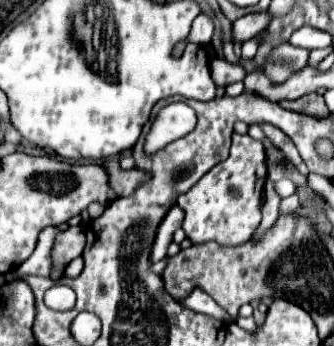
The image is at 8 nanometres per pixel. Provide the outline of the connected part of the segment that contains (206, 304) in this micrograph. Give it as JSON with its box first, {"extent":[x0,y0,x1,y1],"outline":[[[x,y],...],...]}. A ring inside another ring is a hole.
{"extent":[182,288,230,324],"outline":[[[200,288],[194,290],[186,300],[182,300],[182,304],[184,308],[190,308],[194,312],[200,312],[200,314],[206,314],[206,316],[212,316],[216,320],[230,324],[230,316],[224,312],[224,308],[220,304],[214,304],[214,300],[206,296],[206,292],[202,292]]]}

